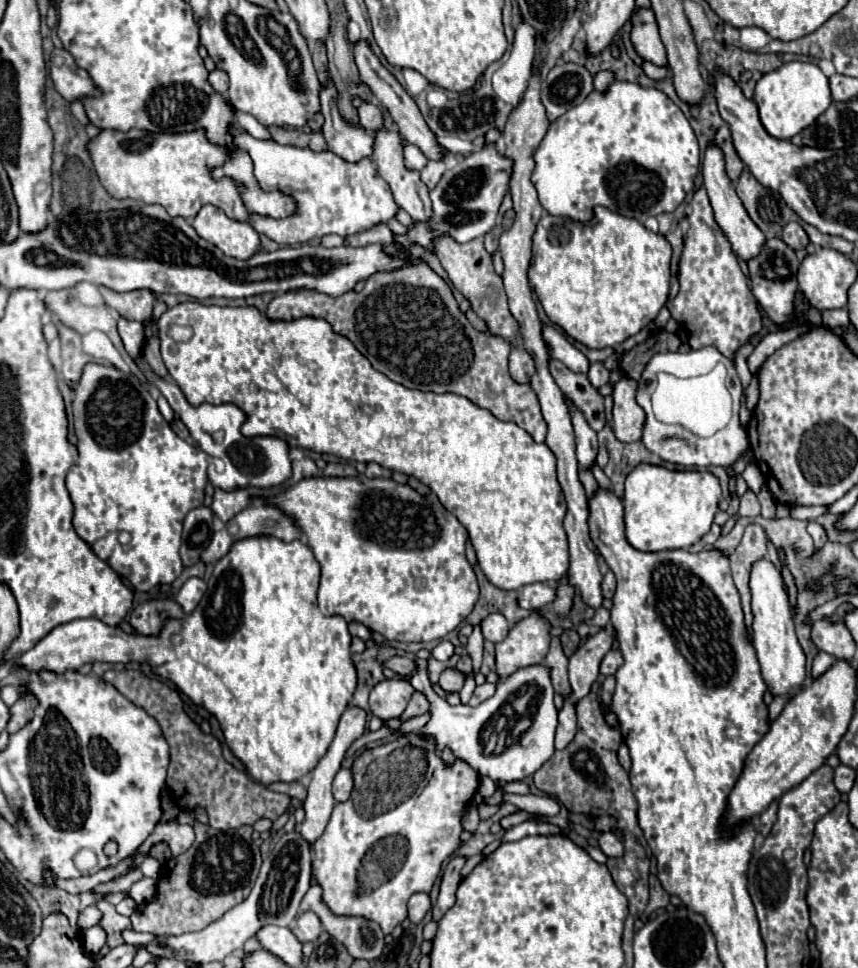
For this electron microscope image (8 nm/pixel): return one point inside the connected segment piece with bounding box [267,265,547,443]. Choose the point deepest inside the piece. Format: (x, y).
(408, 324)

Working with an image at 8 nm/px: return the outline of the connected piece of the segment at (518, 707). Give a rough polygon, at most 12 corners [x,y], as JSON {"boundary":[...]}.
{"boundary":[[427,661],[411,685],[421,735],[499,783],[555,753],[557,709],[543,665],[515,671],[479,707],[451,707]]}

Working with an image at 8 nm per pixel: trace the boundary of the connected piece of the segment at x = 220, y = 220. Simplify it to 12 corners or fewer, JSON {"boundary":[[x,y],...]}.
{"boundary":[[203,205],[191,225],[229,257],[259,249],[249,223]]}

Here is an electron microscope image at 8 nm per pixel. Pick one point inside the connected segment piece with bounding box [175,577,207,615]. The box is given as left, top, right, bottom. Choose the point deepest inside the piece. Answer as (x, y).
(191, 593)

